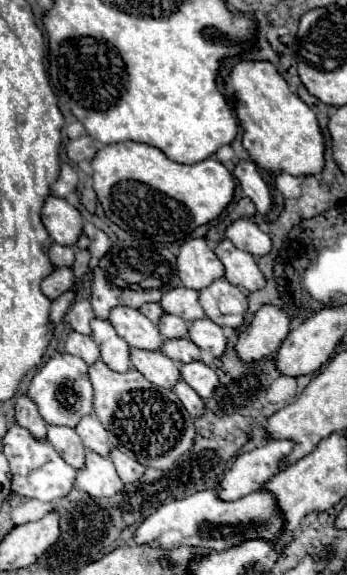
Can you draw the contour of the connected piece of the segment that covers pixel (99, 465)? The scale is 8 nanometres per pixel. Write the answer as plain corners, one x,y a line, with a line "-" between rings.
89,452
85,466
77,470
77,488
91,498
111,498
123,490
123,482
117,476
111,458

